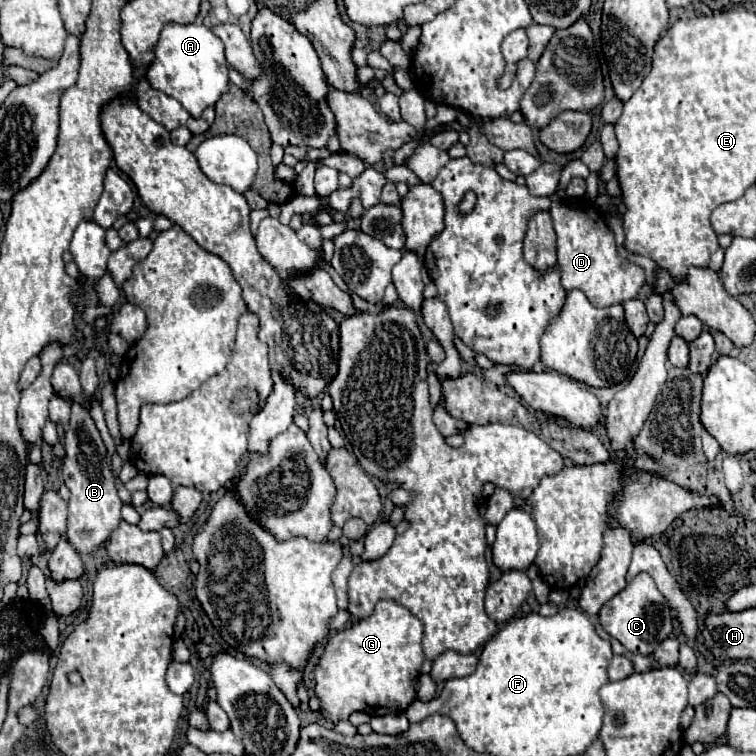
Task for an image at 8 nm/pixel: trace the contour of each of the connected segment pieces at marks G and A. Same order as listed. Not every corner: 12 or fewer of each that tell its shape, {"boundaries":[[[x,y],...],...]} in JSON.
{"boundaries":[[[383,599],[329,637],[319,713],[397,715],[415,701],[423,623]],[[167,23],[147,69],[193,117],[227,91],[223,43]]]}

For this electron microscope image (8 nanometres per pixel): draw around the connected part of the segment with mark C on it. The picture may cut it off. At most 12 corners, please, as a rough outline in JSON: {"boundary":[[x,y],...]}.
{"boundary":[[639,573],[599,611],[625,649],[651,655],[673,631],[671,609]]}

